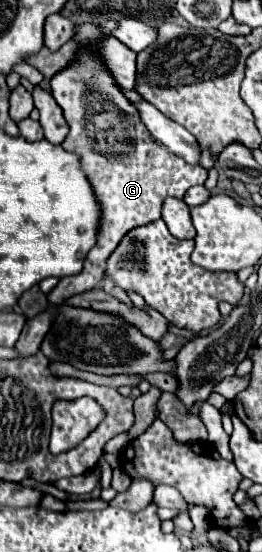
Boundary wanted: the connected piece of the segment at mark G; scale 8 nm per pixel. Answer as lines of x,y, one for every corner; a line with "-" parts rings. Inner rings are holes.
82,50
78,60
70,68
58,72
50,84
52,96
64,110
64,118
70,126
62,148
72,150
80,156
82,168
86,176
90,176
90,184
102,206
102,222
98,244
90,250
84,262
84,270
76,276
62,278
58,286
48,294
48,310
26,322
20,340
16,342
16,350
22,356
32,356
40,350
40,344
50,330
54,316
58,316
58,304
64,304
70,296
76,296
78,292
88,292
102,282
110,252
114,252
114,248
122,242
122,236
126,236
130,228
138,228
142,224
158,220
164,198
182,198
188,188
204,184
208,176
204,168
186,164
182,158
170,154
164,144
158,144
158,140
154,140
146,126
142,126
136,108
120,92
114,78
106,72
106,68
92,52
-
84,118
98,118
100,124
94,124
90,128
86,126
84,132

